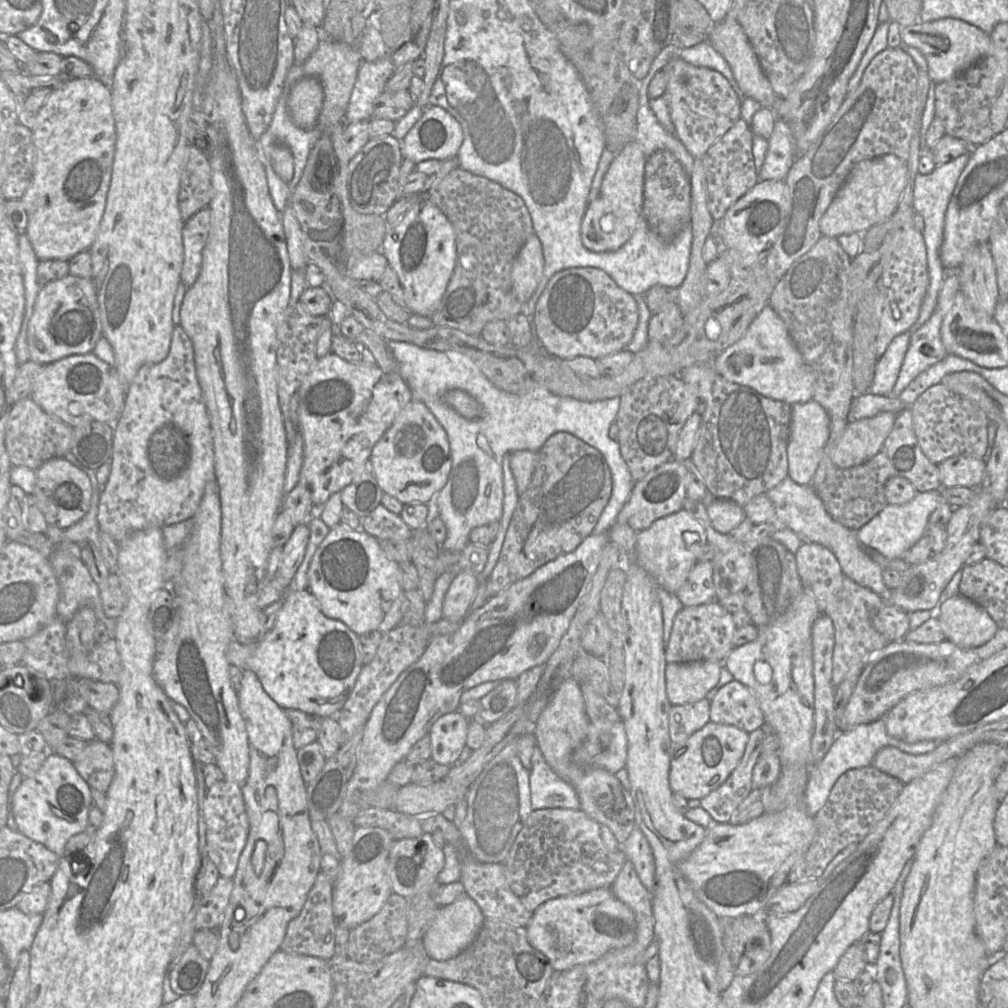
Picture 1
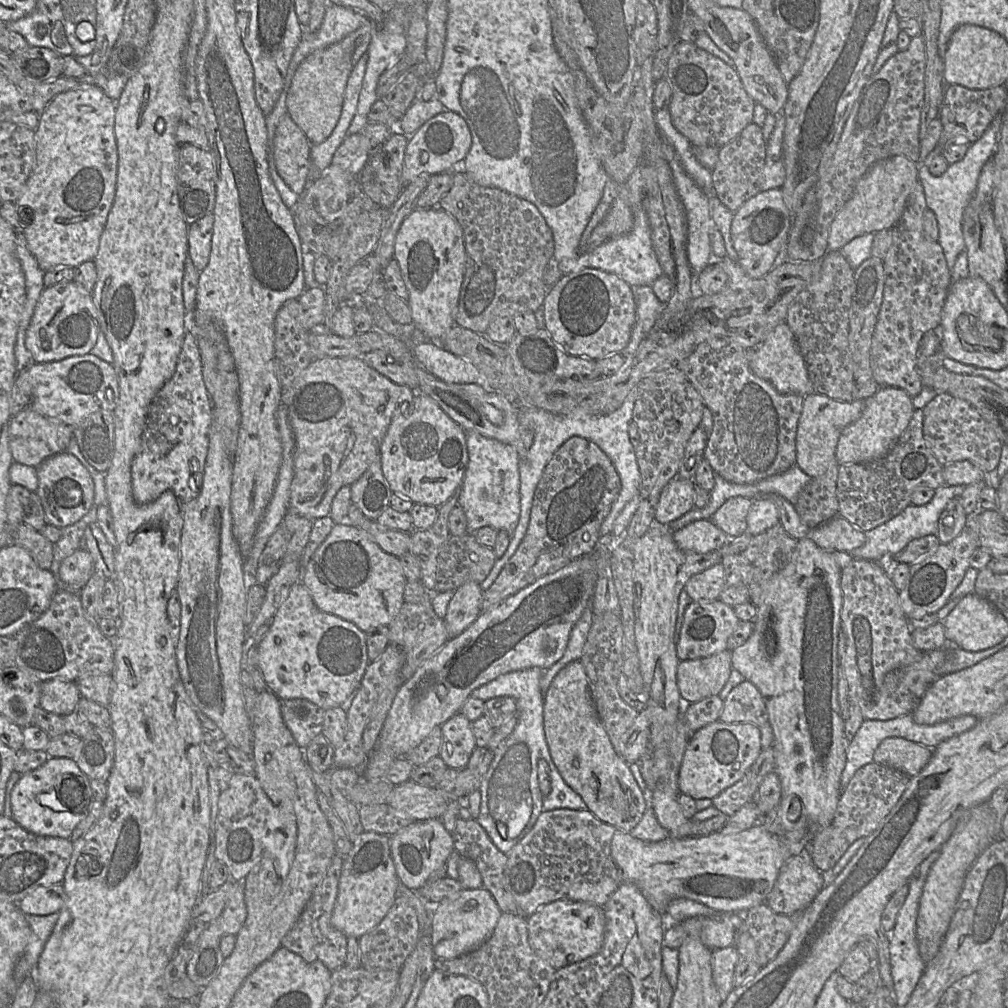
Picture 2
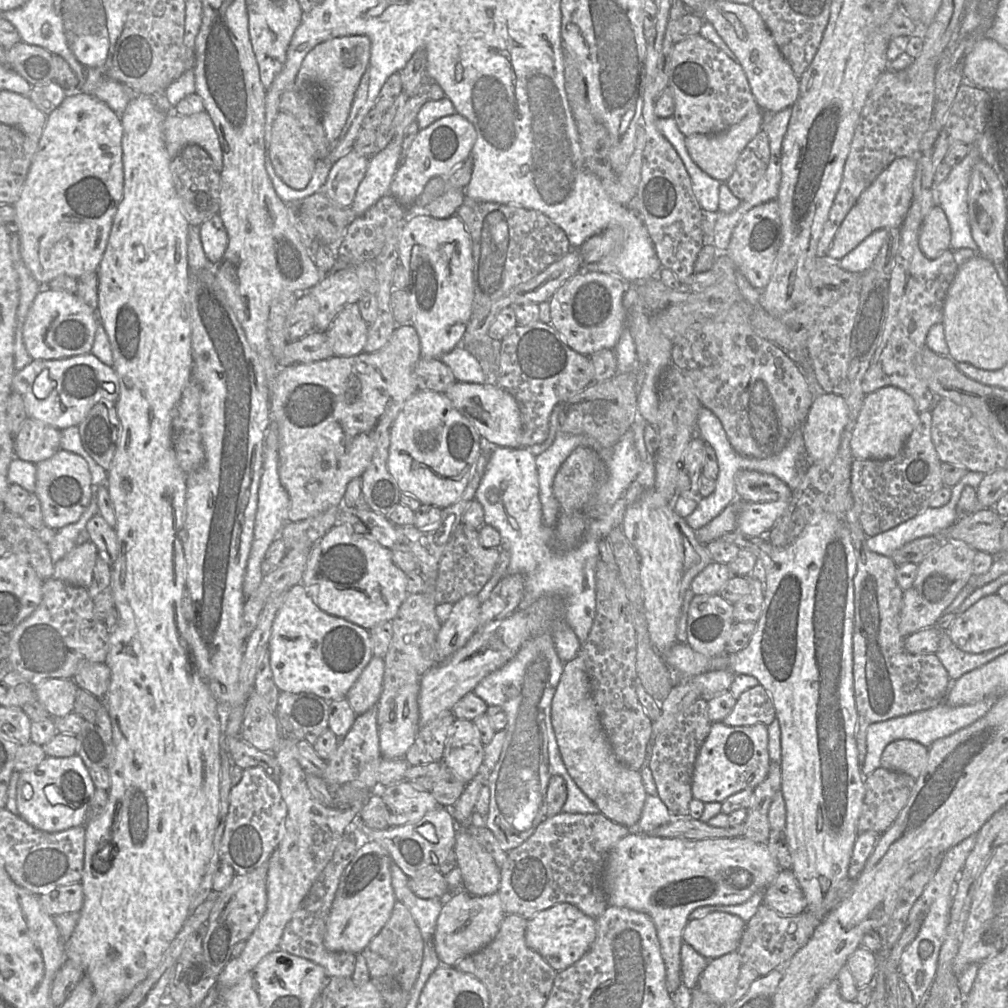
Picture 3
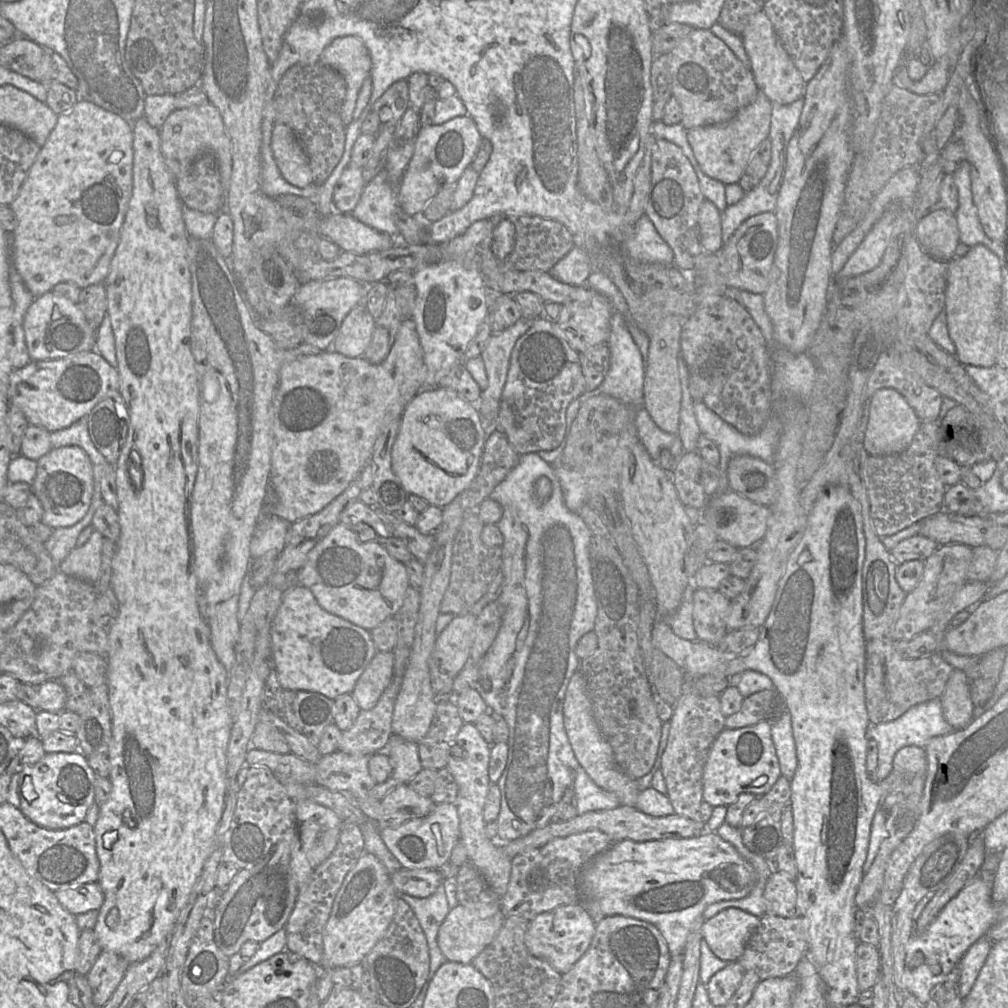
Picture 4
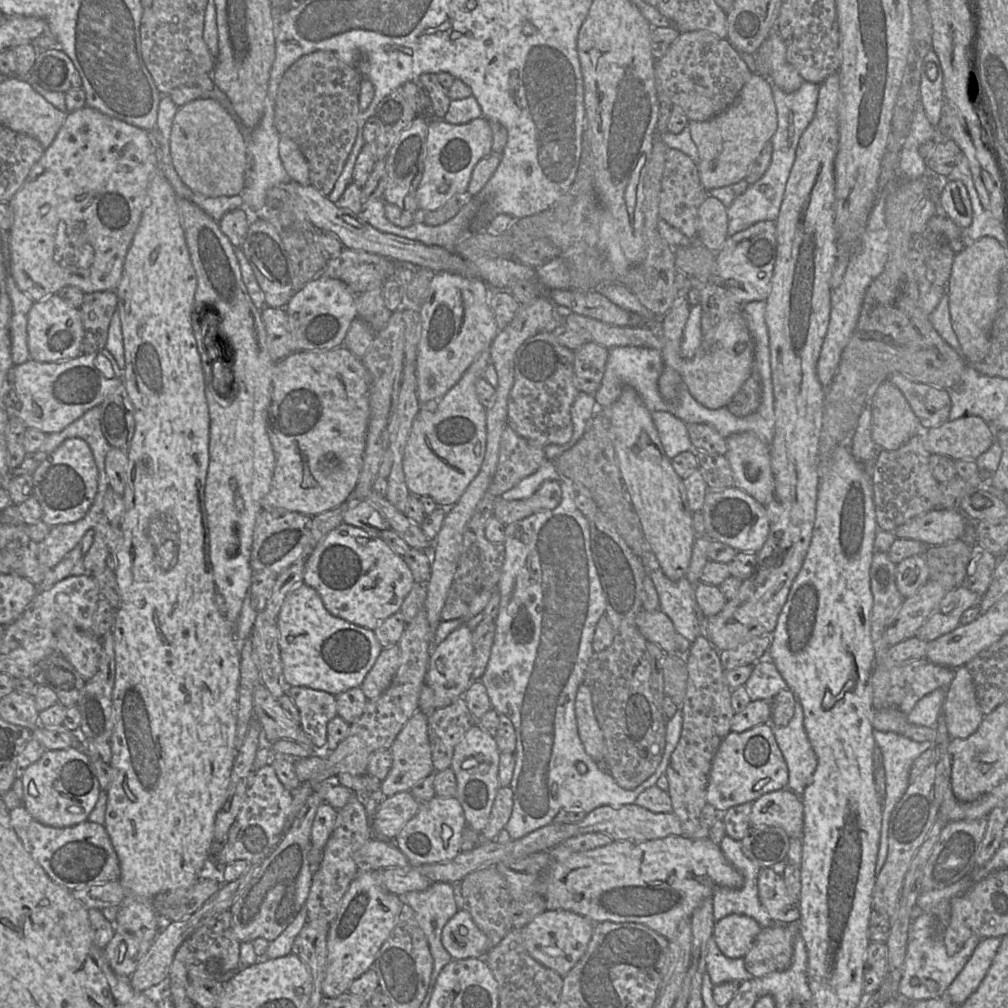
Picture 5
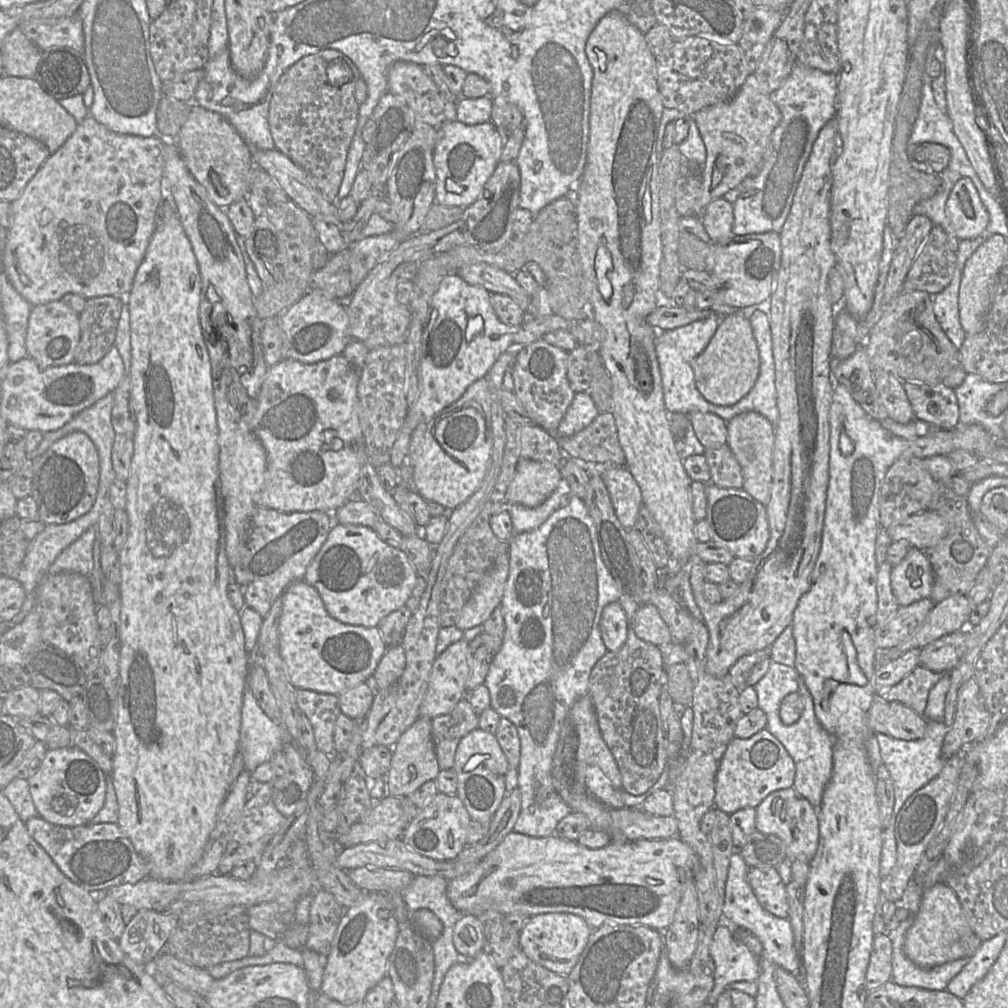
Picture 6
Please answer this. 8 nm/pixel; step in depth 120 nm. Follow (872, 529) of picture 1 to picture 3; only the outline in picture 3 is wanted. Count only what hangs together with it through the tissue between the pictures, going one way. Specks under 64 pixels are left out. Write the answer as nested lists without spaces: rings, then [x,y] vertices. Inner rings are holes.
[[[960,481],[951,487],[950,501],[938,508],[928,508],[896,527],[866,538],[866,545],[872,552],[891,557],[903,545],[924,536],[941,536],[957,521],[956,505],[966,485]]]

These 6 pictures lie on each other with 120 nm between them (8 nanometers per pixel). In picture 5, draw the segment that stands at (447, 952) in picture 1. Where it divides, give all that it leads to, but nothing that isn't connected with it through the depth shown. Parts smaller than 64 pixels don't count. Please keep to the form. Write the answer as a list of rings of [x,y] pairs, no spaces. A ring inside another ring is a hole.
[[[460,910],[443,927],[441,943],[454,960],[484,958],[488,939],[473,922],[470,914]]]

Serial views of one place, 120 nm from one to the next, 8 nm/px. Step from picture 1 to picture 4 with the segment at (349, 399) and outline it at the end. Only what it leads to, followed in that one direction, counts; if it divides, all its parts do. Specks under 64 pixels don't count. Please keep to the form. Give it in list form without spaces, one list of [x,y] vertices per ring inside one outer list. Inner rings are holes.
[[[403,319],[395,341],[386,359],[380,364],[372,364],[365,357],[347,357],[335,350],[325,350],[318,354],[300,355],[285,362],[279,372],[279,381],[273,397],[273,421],[271,428],[271,477],[270,486],[274,492],[274,502],[267,507],[267,514],[281,517],[290,523],[312,516],[323,510],[349,485],[357,480],[364,467],[371,462],[374,447],[384,429],[397,418],[401,418],[408,403],[423,389],[426,379],[426,365],[420,344],[417,326],[413,319]]]

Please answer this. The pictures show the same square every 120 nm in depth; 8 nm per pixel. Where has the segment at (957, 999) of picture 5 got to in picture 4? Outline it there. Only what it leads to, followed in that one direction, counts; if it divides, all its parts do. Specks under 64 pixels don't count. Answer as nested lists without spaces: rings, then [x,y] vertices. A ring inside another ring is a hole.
[[[983,937],[975,942],[965,953],[960,966],[960,996],[964,999],[970,993],[992,948],[992,941]]]

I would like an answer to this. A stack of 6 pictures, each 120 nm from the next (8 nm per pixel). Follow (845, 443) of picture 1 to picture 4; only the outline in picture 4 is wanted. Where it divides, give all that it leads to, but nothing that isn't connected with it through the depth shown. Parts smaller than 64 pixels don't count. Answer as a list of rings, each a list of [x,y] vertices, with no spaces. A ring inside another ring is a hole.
[[[891,388],[880,389],[870,401],[864,448],[870,456],[898,455],[909,447],[920,423],[915,411],[899,392]]]

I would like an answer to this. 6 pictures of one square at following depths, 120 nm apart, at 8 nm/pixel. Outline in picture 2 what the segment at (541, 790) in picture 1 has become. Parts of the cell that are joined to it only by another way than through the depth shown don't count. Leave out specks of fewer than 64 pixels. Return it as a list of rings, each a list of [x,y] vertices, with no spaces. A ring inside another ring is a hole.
[[[549,766],[548,774],[551,781],[551,791],[547,796],[543,797],[543,812],[561,808],[586,810],[585,802],[565,783],[558,770]]]

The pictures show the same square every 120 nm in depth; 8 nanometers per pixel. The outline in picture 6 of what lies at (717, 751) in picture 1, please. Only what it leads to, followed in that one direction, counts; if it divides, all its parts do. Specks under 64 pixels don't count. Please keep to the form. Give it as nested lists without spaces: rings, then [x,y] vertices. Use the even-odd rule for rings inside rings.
[[[766,728],[747,739],[734,736],[721,758],[716,773],[714,807],[728,815],[740,809],[756,808],[772,792],[792,787],[795,771],[795,763],[785,747]]]

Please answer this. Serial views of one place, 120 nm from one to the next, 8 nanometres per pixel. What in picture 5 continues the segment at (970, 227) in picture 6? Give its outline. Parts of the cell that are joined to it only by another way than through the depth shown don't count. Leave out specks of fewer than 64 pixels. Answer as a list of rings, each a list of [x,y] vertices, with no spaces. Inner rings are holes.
[[[962,181],[948,182],[940,195],[940,202],[948,217],[961,229],[964,230],[971,225],[973,220],[971,200]]]

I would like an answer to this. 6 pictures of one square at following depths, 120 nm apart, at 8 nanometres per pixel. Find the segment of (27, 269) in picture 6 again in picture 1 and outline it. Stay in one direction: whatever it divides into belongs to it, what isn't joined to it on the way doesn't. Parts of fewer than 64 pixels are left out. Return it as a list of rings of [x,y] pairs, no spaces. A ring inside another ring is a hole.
[[[94,76],[72,78],[49,95],[31,130],[35,165],[31,183],[20,199],[28,217],[25,234],[39,261],[69,261],[76,254],[90,249],[105,210],[116,142],[110,88]]]

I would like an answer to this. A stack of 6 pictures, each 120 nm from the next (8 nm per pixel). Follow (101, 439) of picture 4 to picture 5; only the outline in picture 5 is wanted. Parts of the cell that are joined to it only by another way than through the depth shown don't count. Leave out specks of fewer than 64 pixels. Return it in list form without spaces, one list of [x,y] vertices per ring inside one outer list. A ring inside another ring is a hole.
[[[123,383],[99,405],[101,430],[108,444],[127,451],[134,433],[133,405]]]

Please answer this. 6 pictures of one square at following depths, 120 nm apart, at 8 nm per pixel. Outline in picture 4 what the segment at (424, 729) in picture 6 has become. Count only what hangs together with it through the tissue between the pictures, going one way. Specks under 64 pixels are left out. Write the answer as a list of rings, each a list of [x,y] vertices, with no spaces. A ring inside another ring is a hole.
[[[392,733],[385,752],[390,757],[393,771],[386,781],[377,783],[368,793],[369,797],[378,800],[382,800],[395,787],[409,784],[423,768],[416,742]]]

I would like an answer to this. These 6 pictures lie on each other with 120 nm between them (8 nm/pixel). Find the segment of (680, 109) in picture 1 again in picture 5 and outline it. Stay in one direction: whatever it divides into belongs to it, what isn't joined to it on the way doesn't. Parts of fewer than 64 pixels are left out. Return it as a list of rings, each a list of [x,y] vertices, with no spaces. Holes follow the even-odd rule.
[[[705,30],[680,33],[666,55],[655,63],[658,98],[668,97],[674,106],[683,110],[689,121],[706,121],[726,110],[752,74],[727,38]]]

